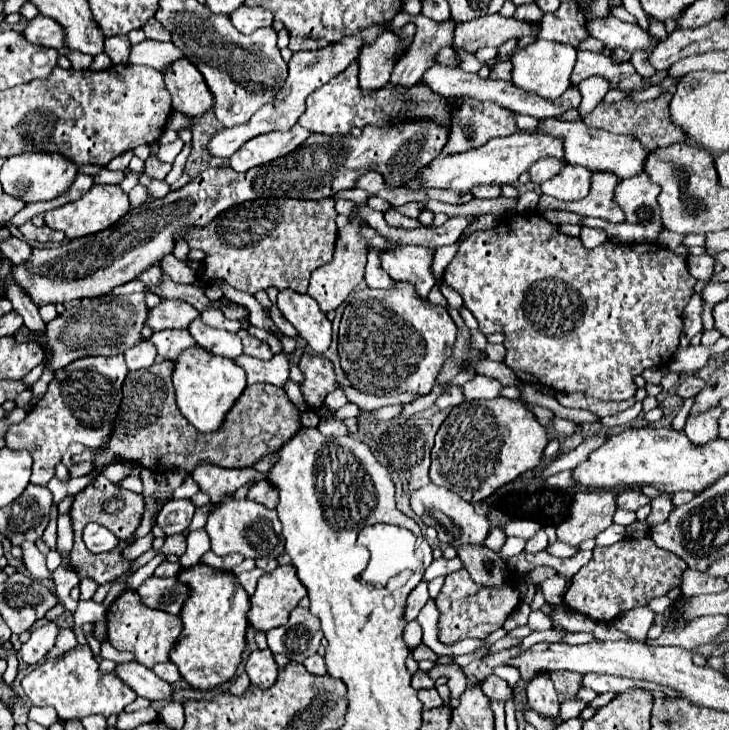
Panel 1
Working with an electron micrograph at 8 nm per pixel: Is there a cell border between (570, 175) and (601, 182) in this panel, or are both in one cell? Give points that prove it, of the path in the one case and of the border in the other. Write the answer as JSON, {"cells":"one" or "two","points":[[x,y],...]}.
{"cells":"two","points":[[542,194],[549,195],[550,197],[553,197],[555,200],[562,200],[564,203],[585,199],[590,194],[591,191],[591,173]]}

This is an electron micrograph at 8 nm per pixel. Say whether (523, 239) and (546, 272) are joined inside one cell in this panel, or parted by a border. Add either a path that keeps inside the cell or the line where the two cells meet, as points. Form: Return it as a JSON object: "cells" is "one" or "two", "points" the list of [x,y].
{"cells":"one","points":[[531,258]]}

